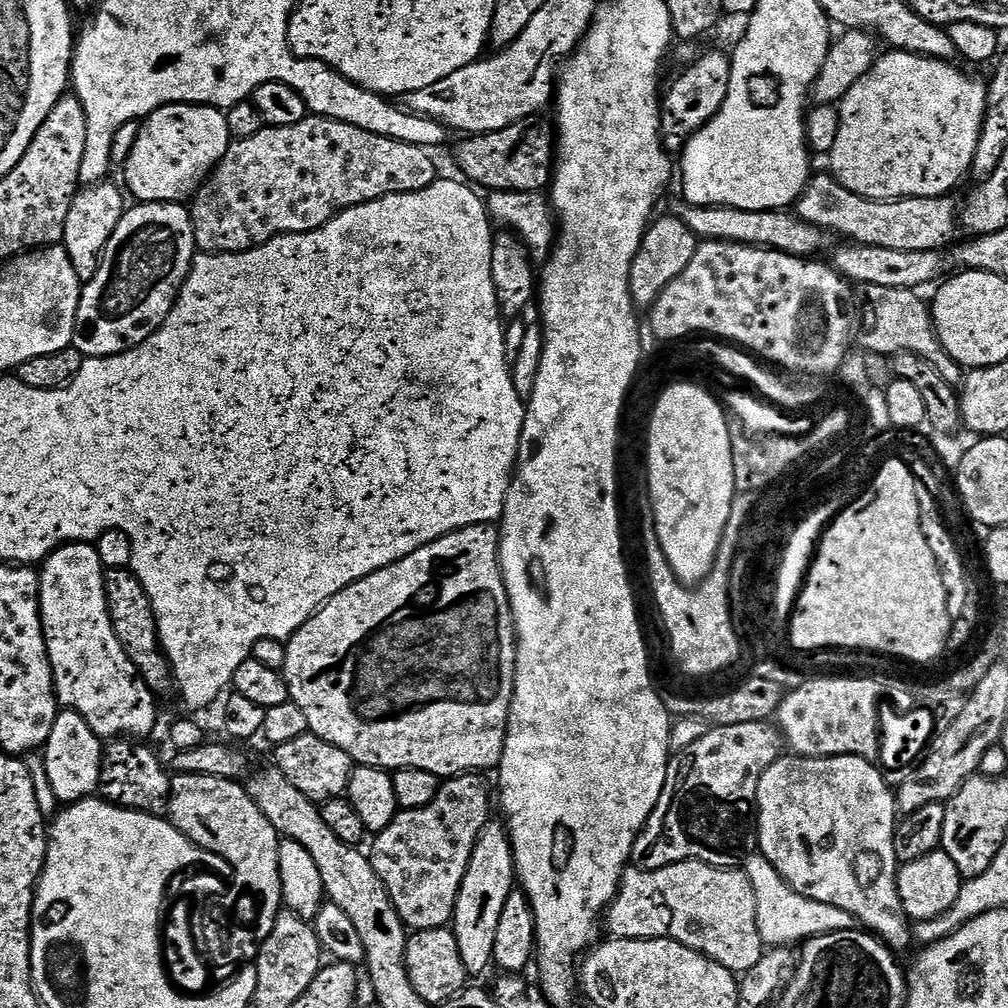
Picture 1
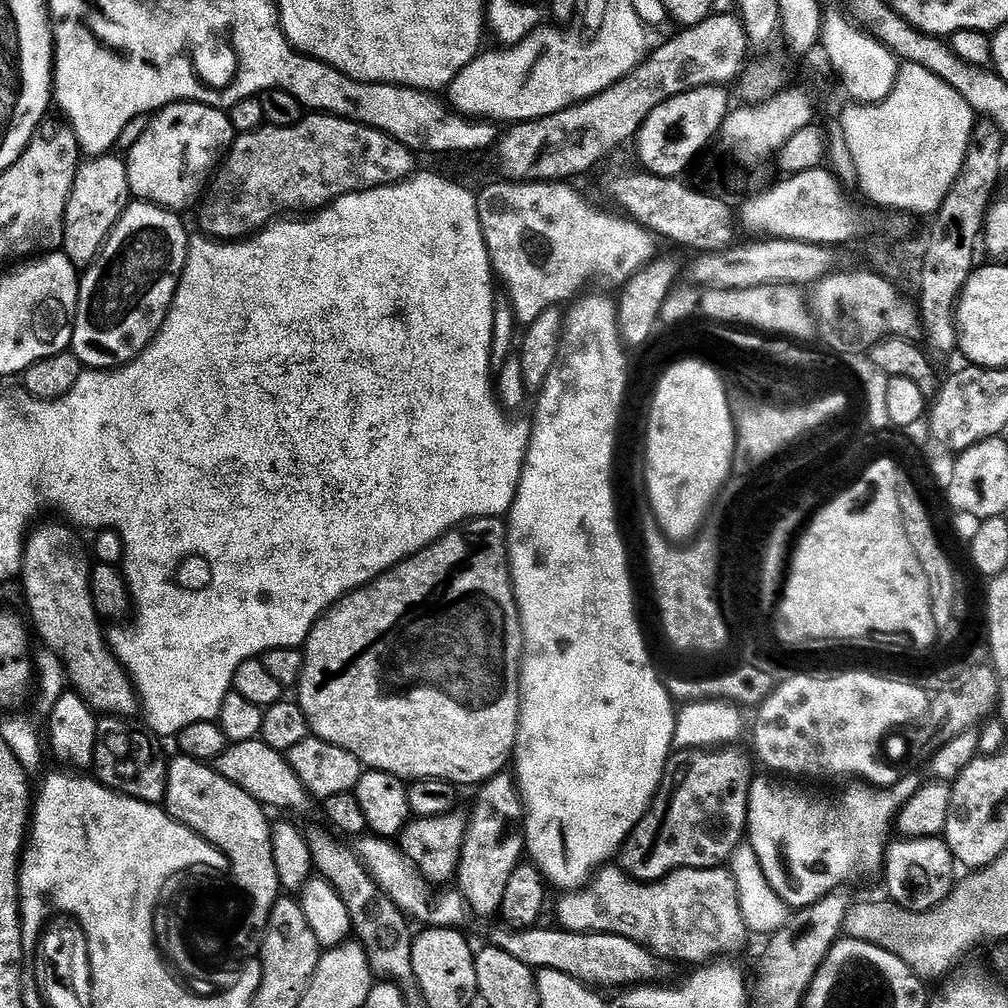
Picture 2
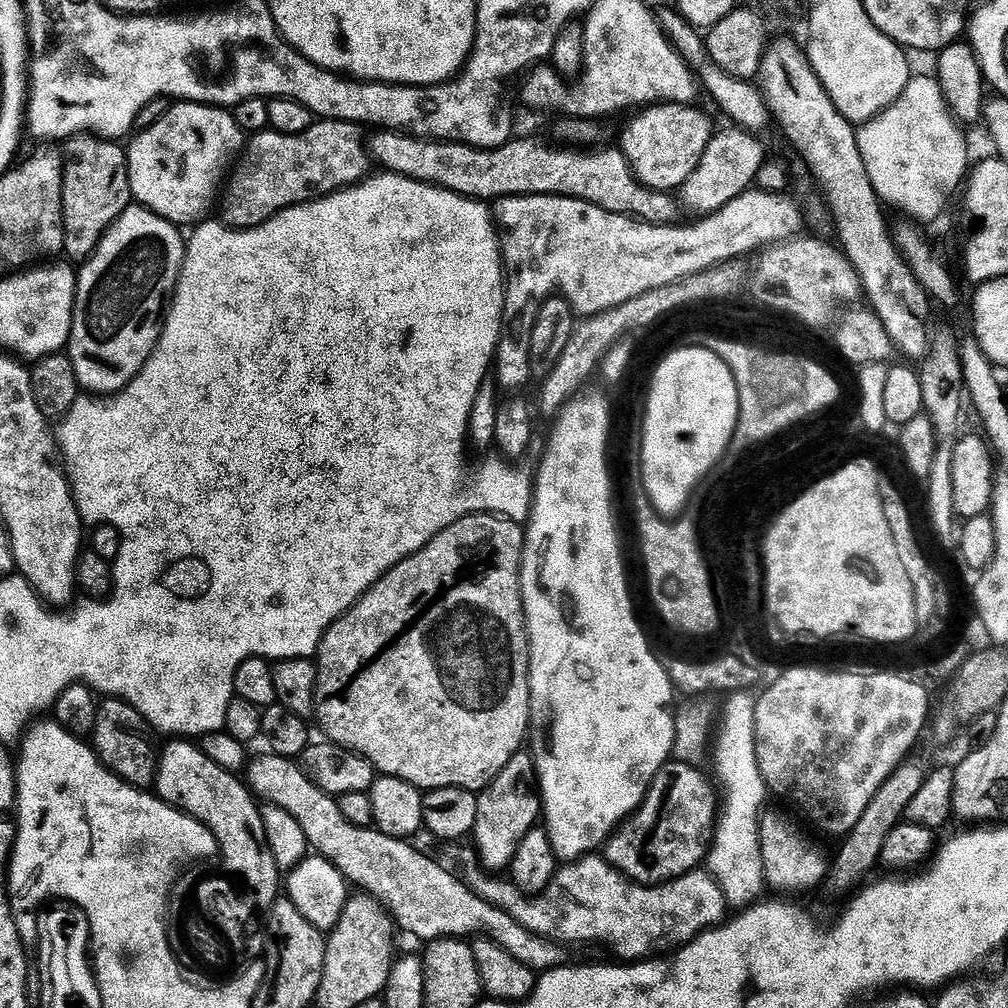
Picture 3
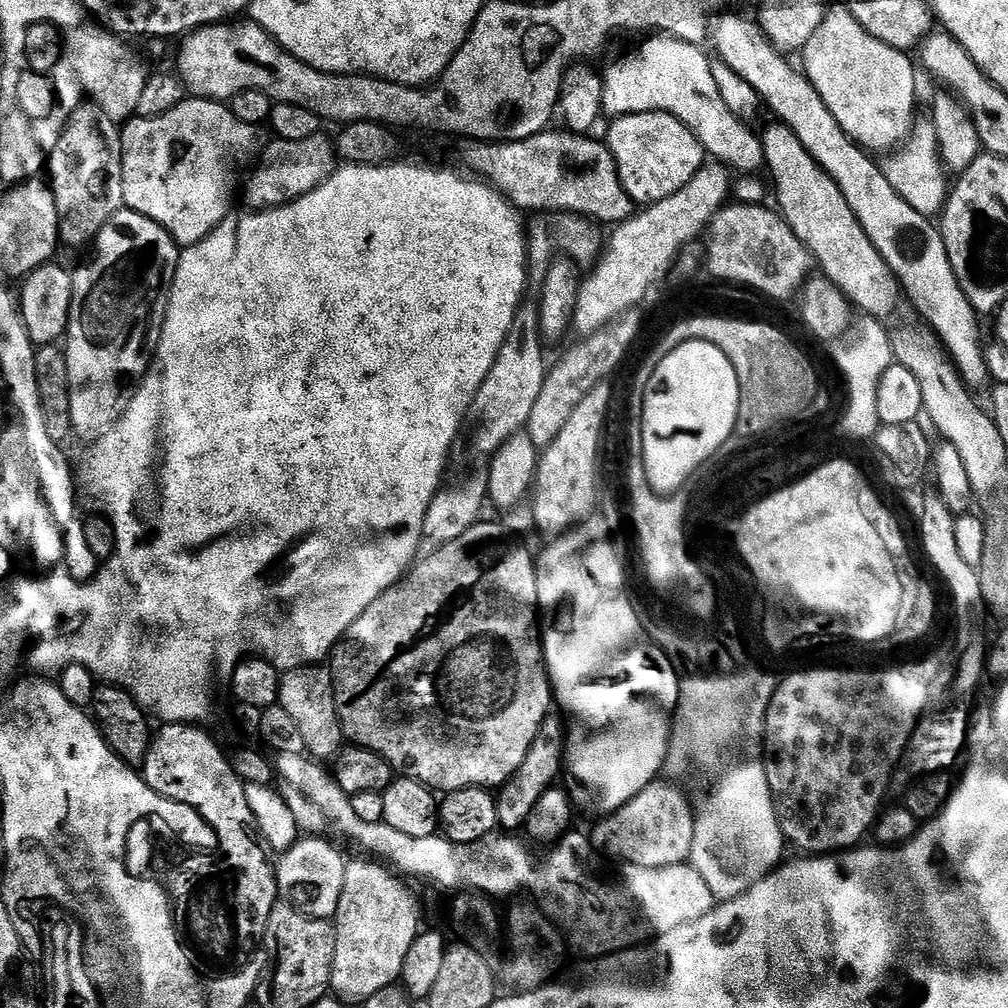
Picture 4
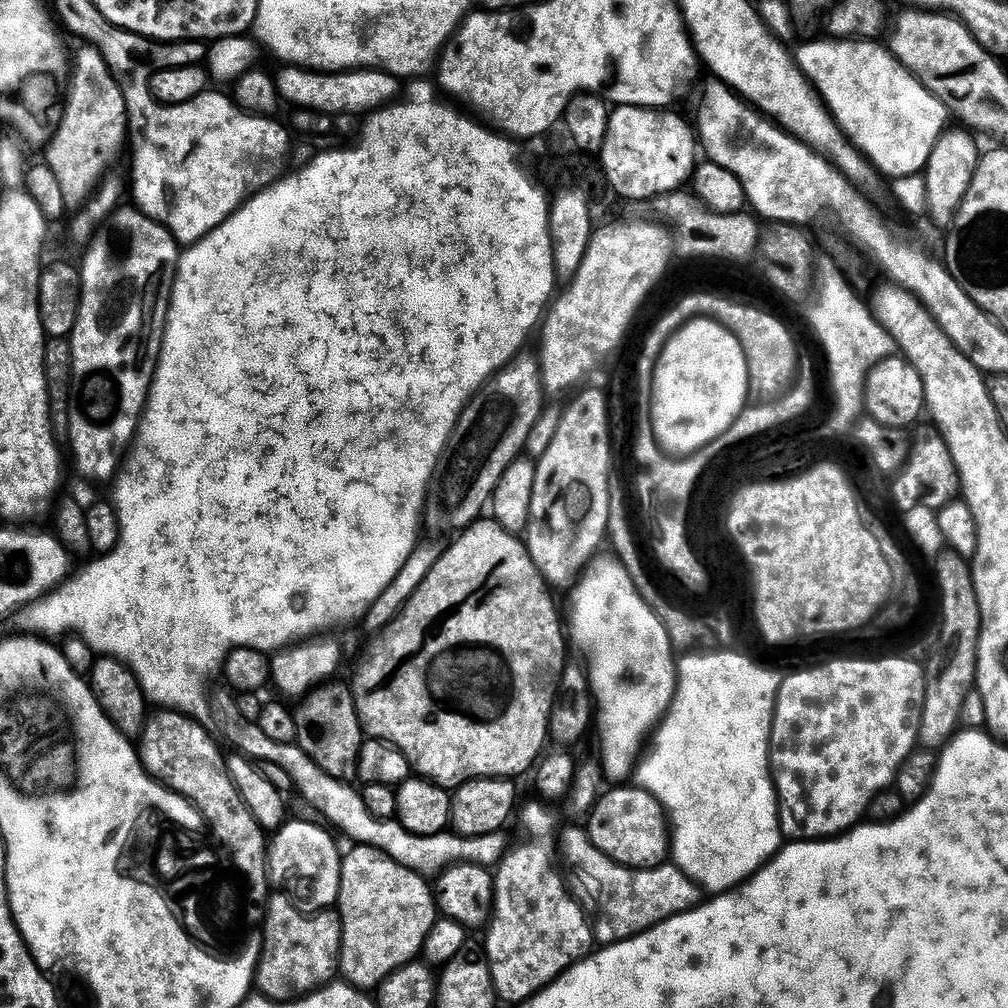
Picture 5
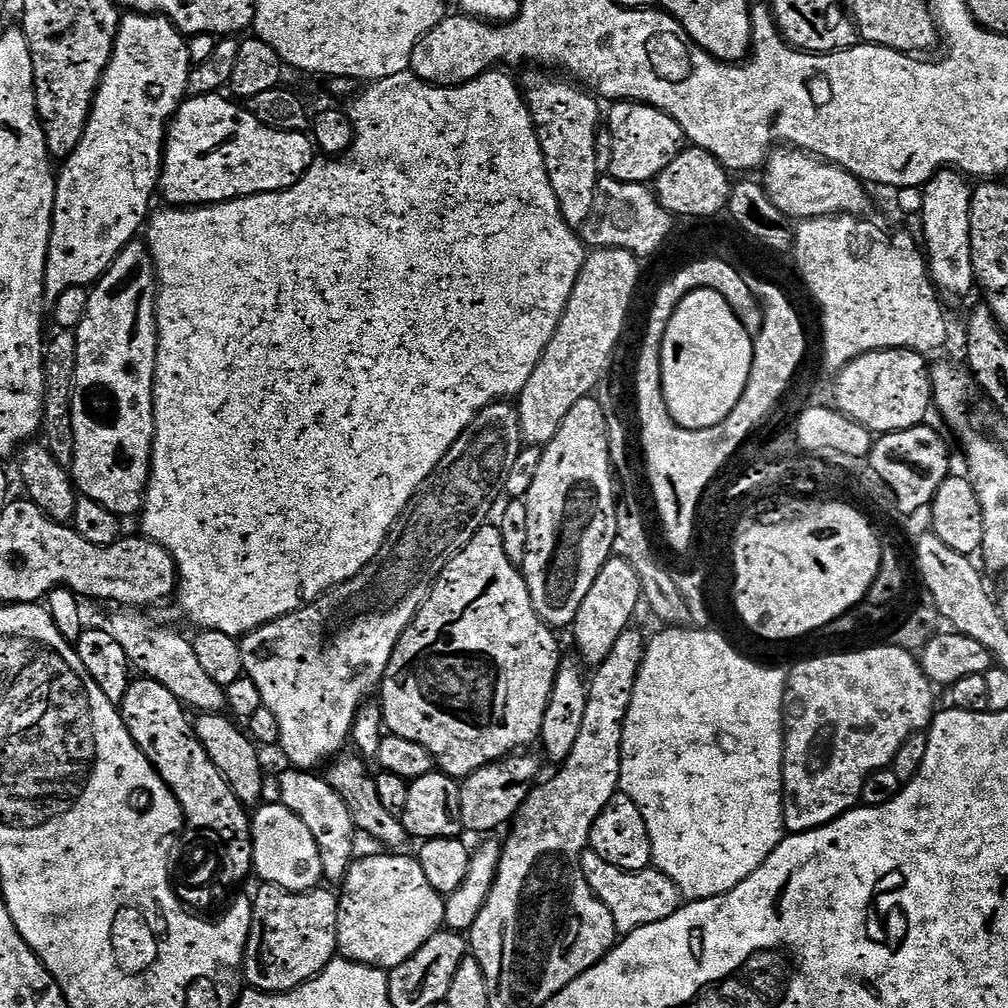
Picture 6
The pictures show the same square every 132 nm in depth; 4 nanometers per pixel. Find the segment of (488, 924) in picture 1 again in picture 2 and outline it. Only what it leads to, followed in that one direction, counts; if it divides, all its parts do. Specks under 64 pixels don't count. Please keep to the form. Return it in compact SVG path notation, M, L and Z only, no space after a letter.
M505 770L484 781L476 796L476 809L472 812L471 823L464 833L464 849L460 852L460 867L458 869L459 891L463 892L465 900L473 913L494 914L500 912L500 903L506 894L506 882L510 882L510 874L514 874L517 864L521 863L526 852L526 807L520 794L518 780L511 771Z

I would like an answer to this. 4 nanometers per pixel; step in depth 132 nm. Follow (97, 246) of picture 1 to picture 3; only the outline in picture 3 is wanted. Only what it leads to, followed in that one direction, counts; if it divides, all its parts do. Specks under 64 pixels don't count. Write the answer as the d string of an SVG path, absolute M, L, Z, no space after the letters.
M77 134L63 145L62 152L67 157L62 182L63 255L69 261L89 260L108 227L133 203L128 153L120 146L117 141L96 134Z

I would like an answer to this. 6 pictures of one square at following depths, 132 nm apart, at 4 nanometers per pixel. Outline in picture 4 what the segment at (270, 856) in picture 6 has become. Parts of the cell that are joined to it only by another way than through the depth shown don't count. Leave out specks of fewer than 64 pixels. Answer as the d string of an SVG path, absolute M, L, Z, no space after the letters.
M301 838L290 851L283 853L279 860L274 870L279 895L287 903L305 912L307 916L313 916L319 920L332 920L338 910L338 898L342 898L346 863L345 857L340 857L339 850L324 840Z

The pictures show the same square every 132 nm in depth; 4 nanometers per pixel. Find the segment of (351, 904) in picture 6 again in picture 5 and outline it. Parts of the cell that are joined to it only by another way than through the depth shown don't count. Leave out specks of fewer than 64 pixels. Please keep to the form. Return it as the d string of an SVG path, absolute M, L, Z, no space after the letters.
M356 844L349 852L343 853L340 861L338 915L342 926L339 971L353 988L375 990L386 977L412 963L423 953L426 938L436 925L438 909L433 889L425 877L394 862L394 858L382 854L377 848Z

